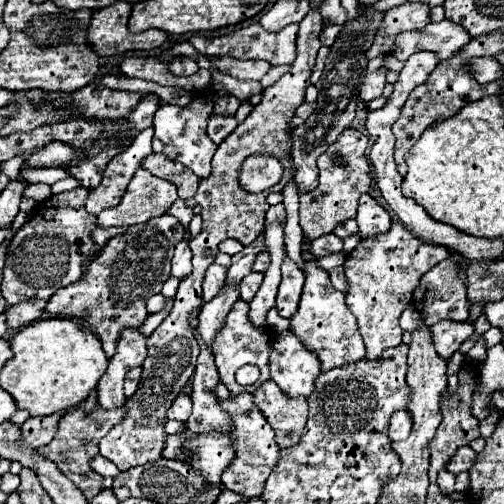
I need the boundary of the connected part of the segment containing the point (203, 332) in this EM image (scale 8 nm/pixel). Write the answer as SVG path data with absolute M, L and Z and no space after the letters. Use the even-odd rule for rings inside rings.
M224 288L224 290L220 290L220 294L214 300L210 300L202 306L202 310L198 314L198 334L208 348L212 348L214 336L226 324L226 316L228 316L232 304L238 300L238 296L240 296L238 288Z

